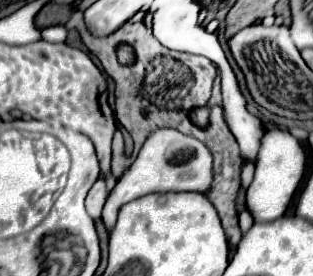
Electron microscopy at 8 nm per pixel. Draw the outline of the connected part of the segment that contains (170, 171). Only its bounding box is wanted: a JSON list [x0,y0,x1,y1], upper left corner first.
[103,129,213,231]

